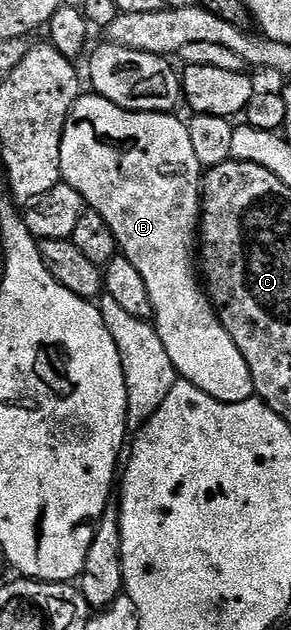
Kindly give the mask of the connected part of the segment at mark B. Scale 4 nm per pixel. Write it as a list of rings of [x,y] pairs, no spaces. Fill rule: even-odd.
[[[79,94],[60,127],[60,179],[65,186],[80,193],[83,204],[89,210],[100,213],[100,217],[108,221],[118,242],[119,252],[125,259],[132,261],[140,277],[144,277],[154,306],[153,322],[177,374],[185,382],[196,385],[196,389],[222,403],[248,401],[255,398],[254,382],[248,365],[240,349],[236,349],[232,337],[222,327],[217,314],[208,309],[196,274],[196,236],[200,231],[200,184],[204,178],[204,168],[200,161],[196,161],[196,149],[189,126],[185,122],[181,123],[176,116],[160,111],[126,111],[103,95]]]

